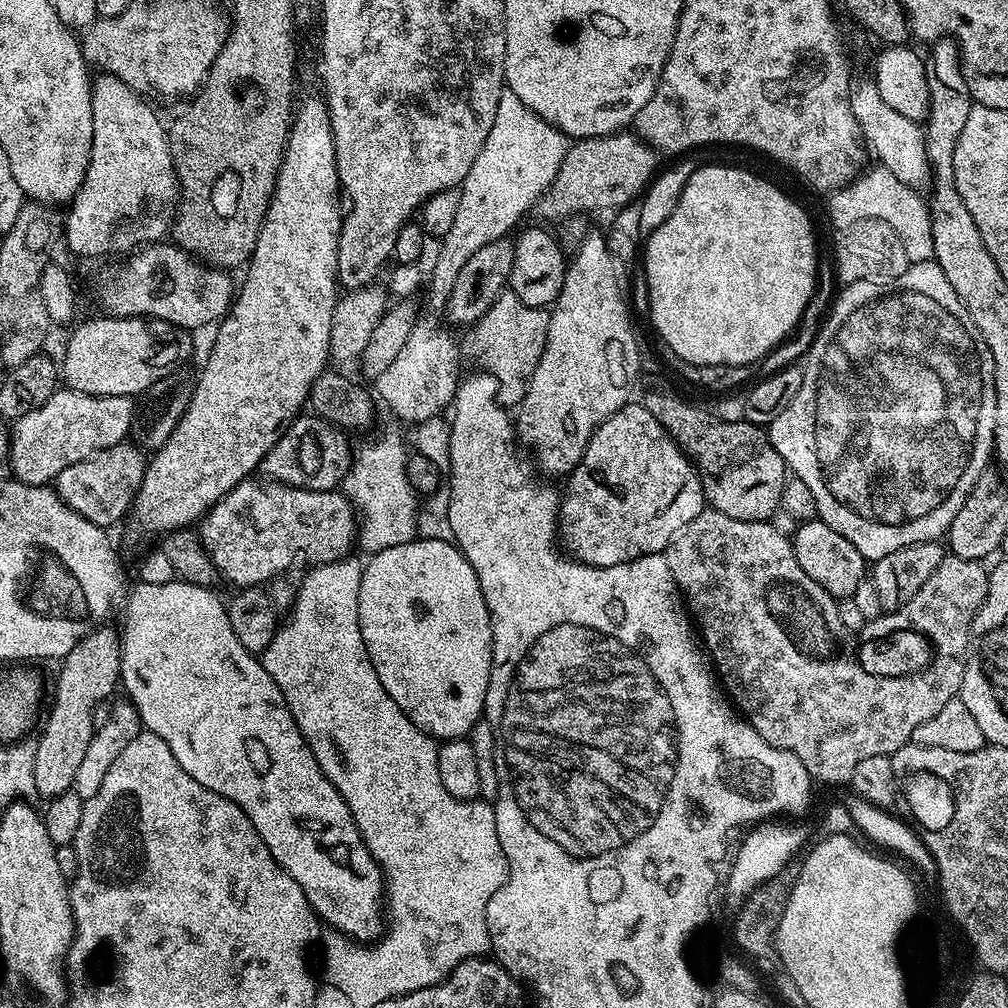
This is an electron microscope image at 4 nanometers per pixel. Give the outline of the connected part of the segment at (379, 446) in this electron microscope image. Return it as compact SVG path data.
M388 432L358 448L352 468L344 475L342 491L358 517L358 544L368 554L390 550L417 539L418 497L406 474L409 455L409 445L404 445L403 438L396 432Z

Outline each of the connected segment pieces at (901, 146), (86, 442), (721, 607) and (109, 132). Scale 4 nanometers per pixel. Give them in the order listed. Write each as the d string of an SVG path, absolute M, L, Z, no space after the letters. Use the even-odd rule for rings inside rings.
M872 82L857 83L851 89L850 107L856 124L860 127L863 143L880 159L877 161L882 167L890 170L890 174L894 174L894 178L898 178L898 182L906 186L917 190L927 189L932 178L932 167L928 164L923 127L917 121L898 114L898 110L890 110L890 106L882 102L876 85Z
M57 390L38 410L11 425L12 476L21 484L48 486L66 466L89 460L95 452L121 443L132 428L136 408L131 396L91 396L85 392Z
M715 510L700 512L698 518L694 518L686 526L682 526L680 533L668 543L666 555L670 566L670 574L674 574L674 582L683 593L682 596L686 601L687 611L698 629L699 639L702 641L715 671L718 673L718 680L723 691L727 693L731 703L739 709L744 719L752 725L752 729L758 734L762 734L762 738L766 738L766 742L783 748L787 752L794 753L802 762L802 766L806 766L806 770L813 781L820 783L821 780L824 784L847 785L851 781L858 762L863 762L864 759L874 758L875 756L891 756L893 752L898 751L900 747L911 741L914 730L918 726L922 726L922 722L926 722L926 718L934 718L934 714L938 714L938 710L942 710L942 706L946 706L946 702L950 702L959 693L960 684L964 680L966 657L970 651L972 619L976 617L977 610L983 606L984 600L988 596L989 569L978 560L963 560L951 554L945 555L943 562L938 566L938 570L934 570L934 574L922 586L922 590L918 590L918 594L914 594L914 598L910 598L910 602L906 602L906 606L902 606L896 612L881 615L875 620L869 620L859 629L858 636L870 636L870 626L874 628L874 636L882 636L882 634L892 634L898 628L909 627L915 631L929 632L930 644L938 644L938 648L940 648L938 656L936 656L936 662L923 677L882 682L880 678L876 678L876 680L866 678L856 668L856 644L858 640L855 635L848 636L848 628L844 625L839 610L836 609L837 601L826 589L818 586L818 582L814 582L814 578L810 578L810 574L806 574L806 570L802 570L802 566L798 566L798 558L792 549L791 539L787 535L784 537L774 525L775 523L762 520L730 518L726 514Z
M107 74L99 77L101 80L93 79L92 85L92 153L88 159L88 169L84 175L82 186L76 191L70 201L68 216L66 212L66 228L68 224L68 248L76 256L120 256L123 252L131 253L141 246L152 246L163 241L169 235L170 225L174 219L176 205L180 199L180 184L176 180L176 168L172 164L172 155L168 145L168 134L165 125L160 125L156 112L151 108L149 101L140 93L134 91L126 82Z

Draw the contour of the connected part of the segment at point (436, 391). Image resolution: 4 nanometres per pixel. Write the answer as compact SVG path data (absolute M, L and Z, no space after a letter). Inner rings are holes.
M505 91L498 98L498 110L494 114L494 126L490 126L490 134L486 134L486 142L482 146L482 150L478 150L478 158L474 158L474 166L470 166L470 170L466 174L464 183L459 185L459 191L461 201L458 204L458 212L454 217L454 224L450 228L449 232L442 237L442 244L444 249L436 256L436 265L432 268L432 281L427 281L426 292L428 288L428 312L432 316L424 316L424 314L417 315L416 324L410 330L410 338L406 338L406 346L402 346L402 350L398 350L398 358L394 358L394 362L390 362L390 366L386 370L382 370L382 374L375 377L374 384L376 384L376 390L374 389L375 395L381 400L384 399L388 403L390 411L394 412L402 420L412 420L412 422L419 422L428 418L434 418L435 416L441 415L455 401L456 399L456 386L458 383L458 375L456 371L459 370L460 364L462 365L462 353L458 343L458 336L455 336L450 329L444 325L444 320L440 316L436 316L444 307L448 304L448 299L451 298L452 294L457 291L456 283L458 282L458 274L462 274L462 266L466 266L466 262L470 262L470 258L473 257L478 250L482 250L482 246L486 246L490 242L495 240L505 239L509 235L508 231L523 218L527 212L533 211L534 205L548 188L552 185L552 179L558 174L558 170L562 166L562 158L566 158L568 149L570 147L569 137L565 136L563 132L558 131L553 124L546 122L538 114L534 114L534 110L530 110L530 106L526 106L526 102L522 102L522 98L518 98L518 94L514 94L510 91Z

